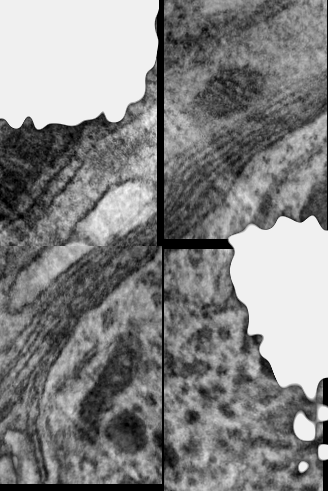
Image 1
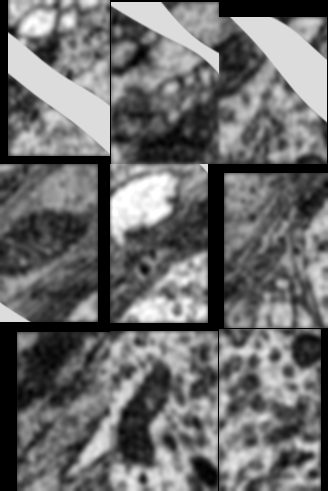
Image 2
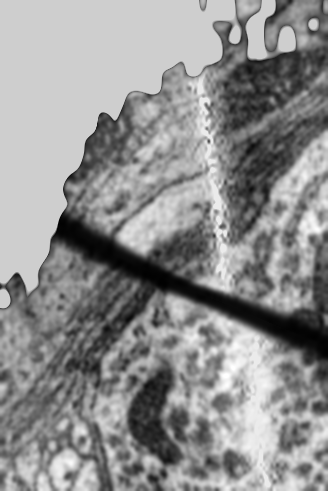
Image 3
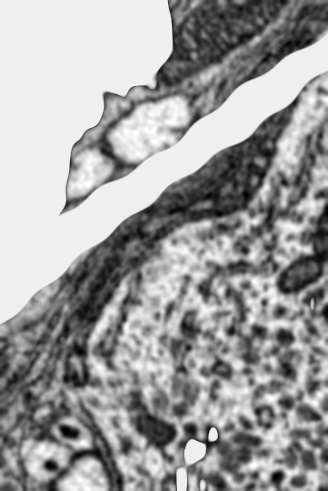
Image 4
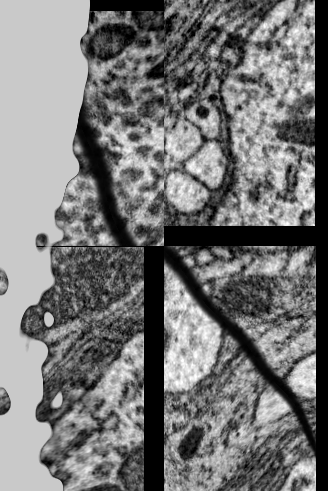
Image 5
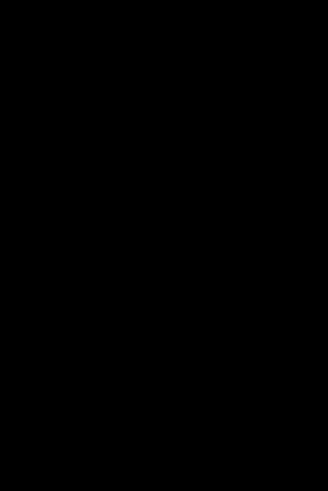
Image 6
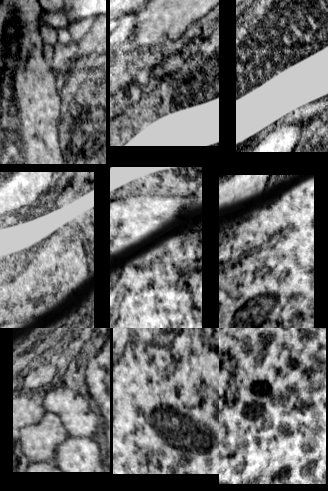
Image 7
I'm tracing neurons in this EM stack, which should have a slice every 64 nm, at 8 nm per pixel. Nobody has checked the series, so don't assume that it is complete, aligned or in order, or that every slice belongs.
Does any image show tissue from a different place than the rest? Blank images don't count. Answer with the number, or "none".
none

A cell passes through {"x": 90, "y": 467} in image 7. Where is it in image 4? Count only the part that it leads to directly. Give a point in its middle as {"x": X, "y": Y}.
{"x": 88, "y": 482}

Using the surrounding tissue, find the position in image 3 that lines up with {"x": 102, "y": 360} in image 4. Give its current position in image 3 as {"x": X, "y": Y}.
{"x": 124, "y": 371}

